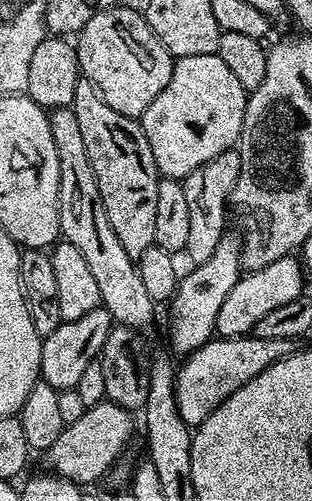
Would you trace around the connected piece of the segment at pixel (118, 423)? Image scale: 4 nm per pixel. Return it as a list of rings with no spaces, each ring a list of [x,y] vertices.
[[[96,403],[93,407],[85,407],[82,417],[78,421],[65,426],[62,437],[54,441],[54,445],[46,452],[46,459],[53,472],[70,481],[87,485],[96,483],[103,475],[107,476],[112,468],[117,466],[124,445],[132,437],[133,412],[120,407],[116,403]]]

